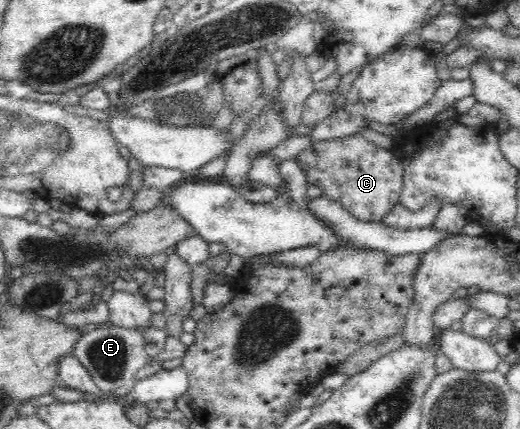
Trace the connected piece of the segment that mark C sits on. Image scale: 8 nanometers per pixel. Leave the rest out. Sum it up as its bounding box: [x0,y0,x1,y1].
[297,136,403,222]

